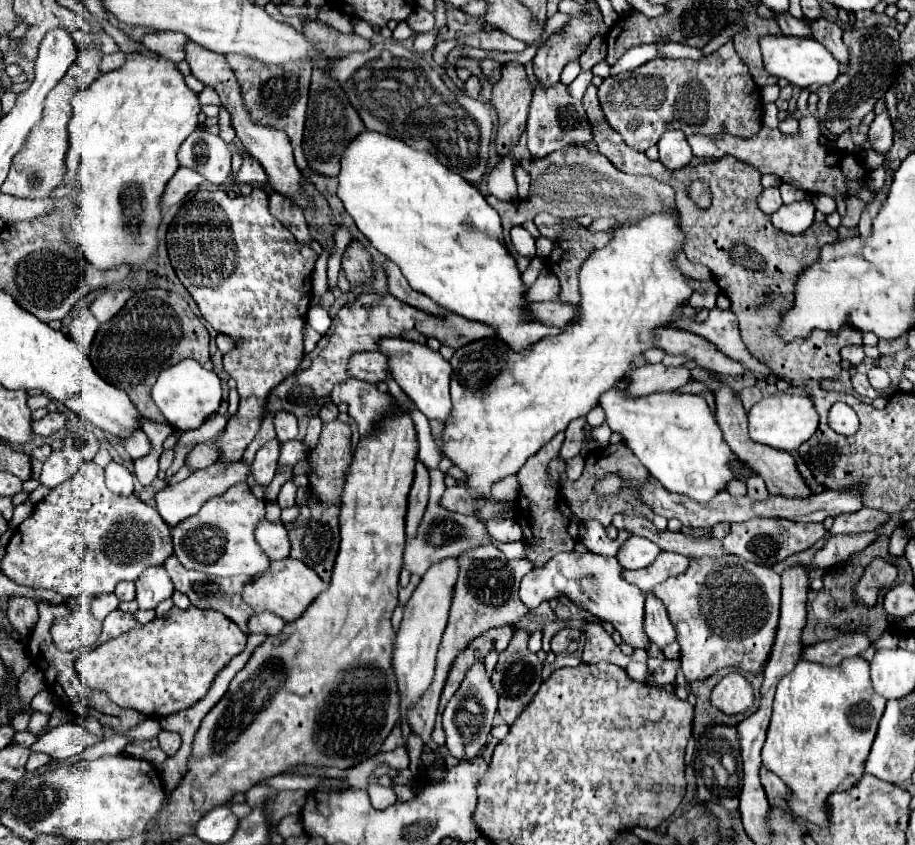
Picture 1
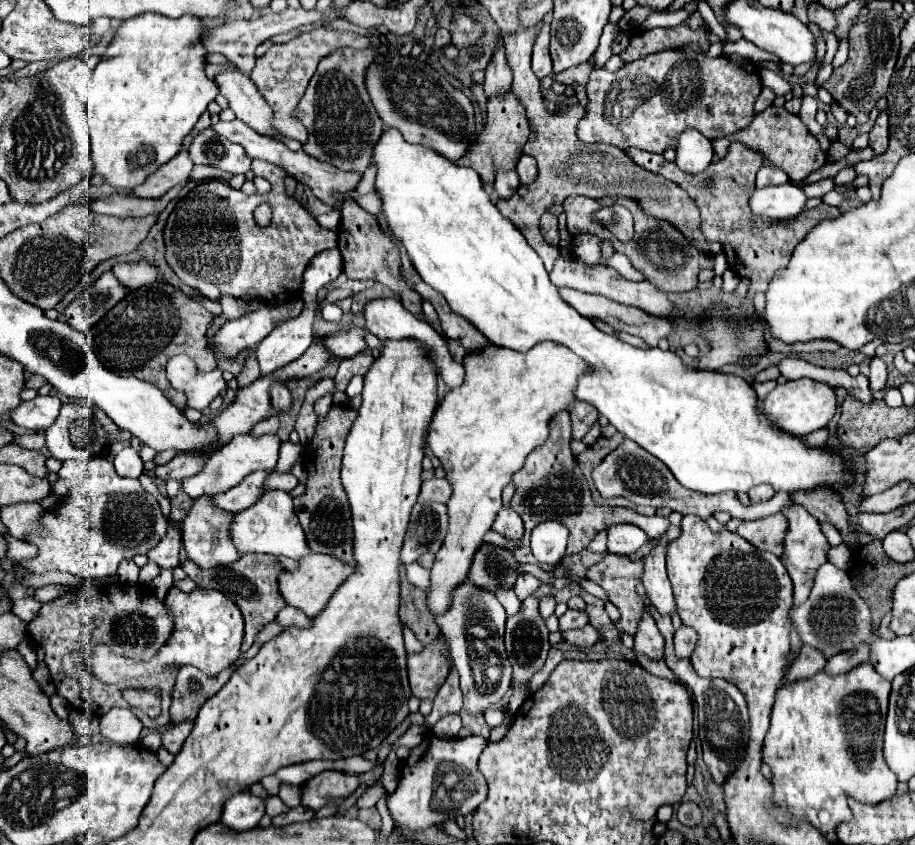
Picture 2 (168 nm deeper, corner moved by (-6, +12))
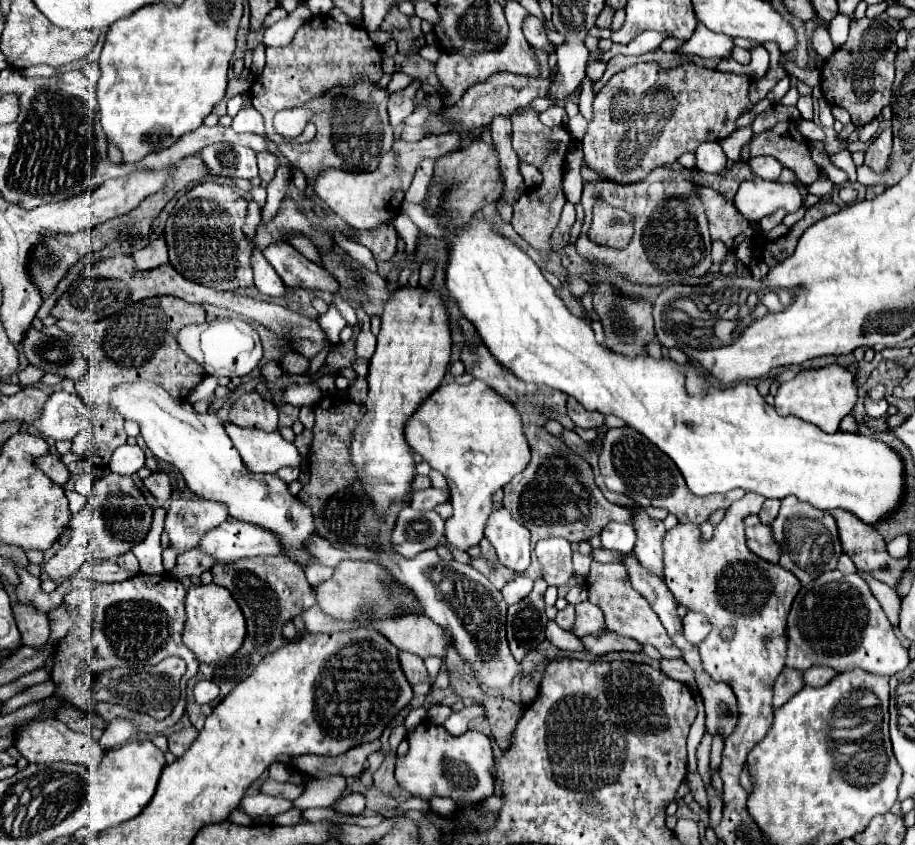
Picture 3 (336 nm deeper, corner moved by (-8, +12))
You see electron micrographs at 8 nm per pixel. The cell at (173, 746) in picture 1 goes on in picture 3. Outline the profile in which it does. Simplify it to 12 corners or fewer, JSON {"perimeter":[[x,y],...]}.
{"perimeter":[[194,726],[172,732],[168,750],[182,756],[198,736]]}

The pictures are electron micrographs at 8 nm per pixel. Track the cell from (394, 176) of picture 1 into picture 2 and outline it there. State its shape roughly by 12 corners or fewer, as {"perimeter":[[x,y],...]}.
{"perimeter":[[396,128],[372,162],[422,280],[684,488],[852,484],[744,378],[602,334],[476,170]]}

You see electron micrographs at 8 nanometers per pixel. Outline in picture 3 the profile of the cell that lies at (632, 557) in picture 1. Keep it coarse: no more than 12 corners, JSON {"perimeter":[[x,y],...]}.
{"perimeter":[[608,524],[600,534],[604,550],[630,554],[636,530]]}

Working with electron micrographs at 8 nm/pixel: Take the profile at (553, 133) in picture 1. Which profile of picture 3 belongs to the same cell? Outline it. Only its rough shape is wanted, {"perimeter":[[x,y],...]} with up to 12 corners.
{"perimeter":[[536,16],[524,20],[524,36],[534,50],[552,54],[542,22]]}

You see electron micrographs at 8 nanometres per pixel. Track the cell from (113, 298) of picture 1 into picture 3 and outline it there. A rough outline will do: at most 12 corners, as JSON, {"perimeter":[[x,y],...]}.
{"perimeter":[[164,238],[134,252],[136,270],[148,272],[168,264]]}

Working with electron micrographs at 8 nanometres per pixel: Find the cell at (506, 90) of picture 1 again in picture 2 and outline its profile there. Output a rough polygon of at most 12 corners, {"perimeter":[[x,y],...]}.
{"perimeter":[[512,92],[488,100],[486,126],[456,160],[482,182],[514,170],[528,120]]}

